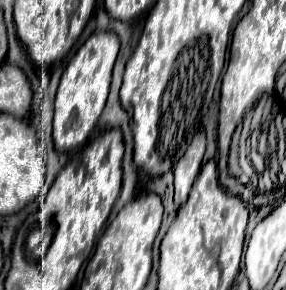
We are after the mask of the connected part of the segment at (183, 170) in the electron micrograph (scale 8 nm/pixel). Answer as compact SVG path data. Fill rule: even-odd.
M199 129L183 153L183 157L175 163L173 173L175 173L175 205L181 207L187 201L189 189L199 175L199 169L203 165L203 153L205 153L205 131Z

